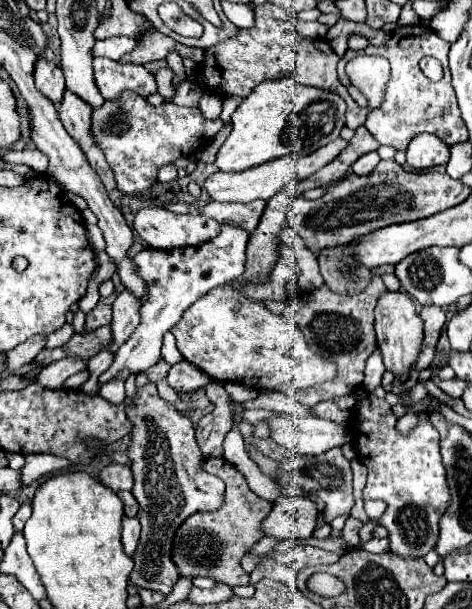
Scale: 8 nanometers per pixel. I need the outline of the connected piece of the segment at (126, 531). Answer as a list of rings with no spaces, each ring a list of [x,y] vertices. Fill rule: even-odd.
[[[123,517],[123,549],[129,557],[133,557],[133,553],[137,551],[139,545],[139,535],[141,535],[141,525],[139,519],[131,519],[131,517]]]

